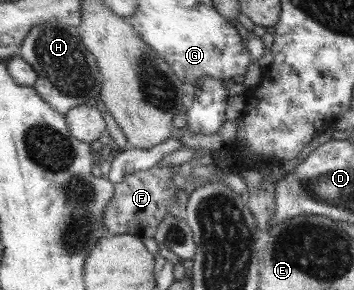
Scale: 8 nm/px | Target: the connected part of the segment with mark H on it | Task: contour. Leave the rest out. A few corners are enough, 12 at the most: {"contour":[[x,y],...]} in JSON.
{"contour":[[37,24],[17,55],[63,116],[98,99],[102,75],[67,24]]}

